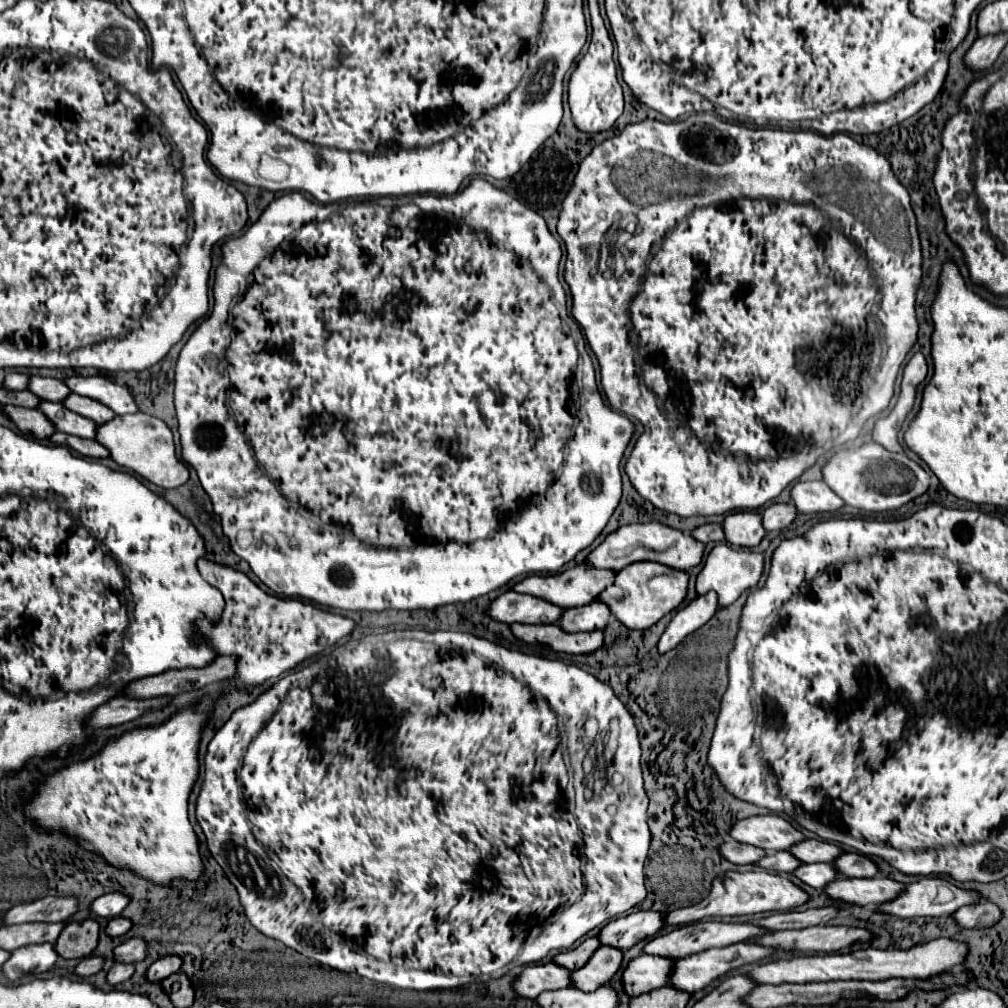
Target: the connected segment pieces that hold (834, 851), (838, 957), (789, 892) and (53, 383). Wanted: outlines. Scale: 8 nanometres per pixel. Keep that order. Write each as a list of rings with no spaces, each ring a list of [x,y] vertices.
[[[808,839],[802,841],[800,845],[794,845],[790,849],[792,855],[796,855],[802,863],[822,863],[822,861],[836,861],[836,857],[840,857],[844,851],[830,843],[830,841],[822,841],[822,839]]]
[[[938,937],[922,945],[914,945],[912,949],[862,949],[852,953],[832,953],[832,955],[814,955],[814,957],[792,957],[770,961],[752,969],[748,975],[756,983],[812,983],[812,981],[840,981],[840,979],[868,979],[868,981],[884,981],[890,977],[916,977],[928,979],[940,971],[948,971],[960,965],[968,957],[968,945],[964,941]]]
[[[748,869],[748,871],[728,871],[720,877],[714,877],[710,895],[702,899],[696,905],[682,907],[676,911],[670,911],[666,917],[668,925],[688,925],[694,921],[700,921],[704,917],[736,917],[736,915],[754,915],[764,911],[790,911],[796,907],[802,907],[810,901],[810,895],[794,885],[790,879],[780,877],[778,873],[764,871],[764,869]]]
[[[32,377],[28,391],[40,395],[44,401],[64,401],[72,393],[64,381],[50,377]]]

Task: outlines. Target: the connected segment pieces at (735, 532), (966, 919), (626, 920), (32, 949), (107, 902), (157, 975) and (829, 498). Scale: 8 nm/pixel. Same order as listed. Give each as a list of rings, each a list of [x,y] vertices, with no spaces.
[[[752,511],[732,513],[724,519],[722,525],[726,531],[726,539],[738,547],[756,547],[766,535],[762,515]]]
[[[980,903],[974,907],[960,907],[958,913],[952,915],[962,927],[994,927],[1002,919],[1002,911],[994,903]]]
[[[636,911],[626,917],[612,919],[600,931],[600,941],[602,945],[612,945],[626,951],[638,941],[658,935],[658,931],[666,925],[664,917],[666,913],[662,911]]]
[[[52,943],[26,945],[12,953],[12,957],[2,965],[2,971],[6,973],[10,981],[16,981],[20,979],[20,971],[22,973],[30,973],[30,971],[42,973],[42,971],[52,969],[56,959],[58,959],[58,953]]]
[[[112,891],[112,893],[98,897],[92,903],[92,911],[98,917],[118,917],[124,911],[124,907],[128,907],[128,903],[130,903],[130,895],[120,893],[120,891]]]
[[[164,955],[158,961],[154,961],[148,967],[148,979],[150,981],[162,981],[170,973],[178,973],[182,969],[182,957],[178,955]]]
[[[806,481],[792,487],[792,503],[800,513],[828,513],[844,507],[844,501],[824,481]]]

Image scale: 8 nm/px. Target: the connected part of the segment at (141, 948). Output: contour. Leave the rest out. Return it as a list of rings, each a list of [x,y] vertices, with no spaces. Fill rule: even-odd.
[[[132,937],[120,943],[114,949],[114,955],[116,955],[116,961],[132,963],[132,961],[142,961],[146,957],[146,949],[148,949],[148,943],[142,937]]]

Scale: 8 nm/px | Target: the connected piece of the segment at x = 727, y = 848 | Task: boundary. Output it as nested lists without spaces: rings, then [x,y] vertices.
[[[728,839],[724,841],[724,845],[720,847],[722,849],[722,857],[726,857],[728,861],[736,863],[736,865],[748,865],[748,863],[756,863],[760,861],[762,857],[766,857],[768,853],[760,847],[754,847],[754,845],[744,845],[736,839]]]

